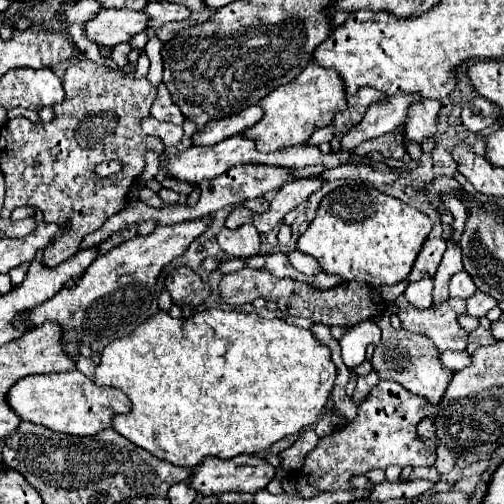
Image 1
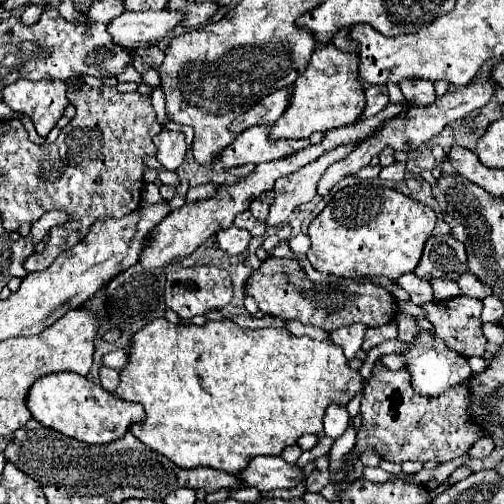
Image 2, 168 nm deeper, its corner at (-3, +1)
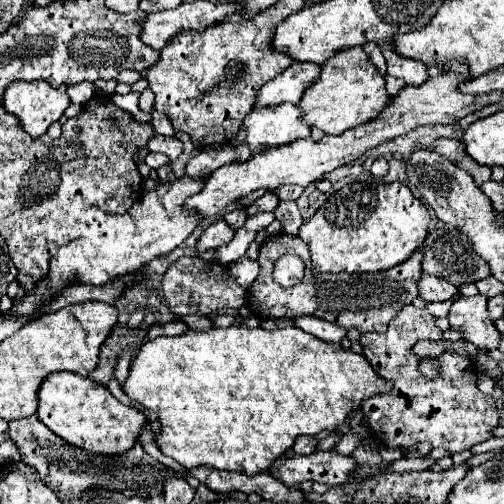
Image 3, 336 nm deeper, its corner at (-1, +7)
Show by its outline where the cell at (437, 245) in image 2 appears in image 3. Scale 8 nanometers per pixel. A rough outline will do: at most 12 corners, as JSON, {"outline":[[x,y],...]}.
{"outline":[[432,229],[422,269],[452,285],[490,275],[458,229]]}

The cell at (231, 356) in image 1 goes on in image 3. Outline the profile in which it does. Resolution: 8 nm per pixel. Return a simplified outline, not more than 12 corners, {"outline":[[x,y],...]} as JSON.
{"outline":[[296,327],[188,329],[122,385],[184,469],[266,471],[392,385]]}

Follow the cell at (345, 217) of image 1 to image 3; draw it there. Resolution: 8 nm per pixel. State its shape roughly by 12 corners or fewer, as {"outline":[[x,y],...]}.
{"outline":[[350,183],[302,223],[314,273],[412,257],[426,205],[404,183]]}

